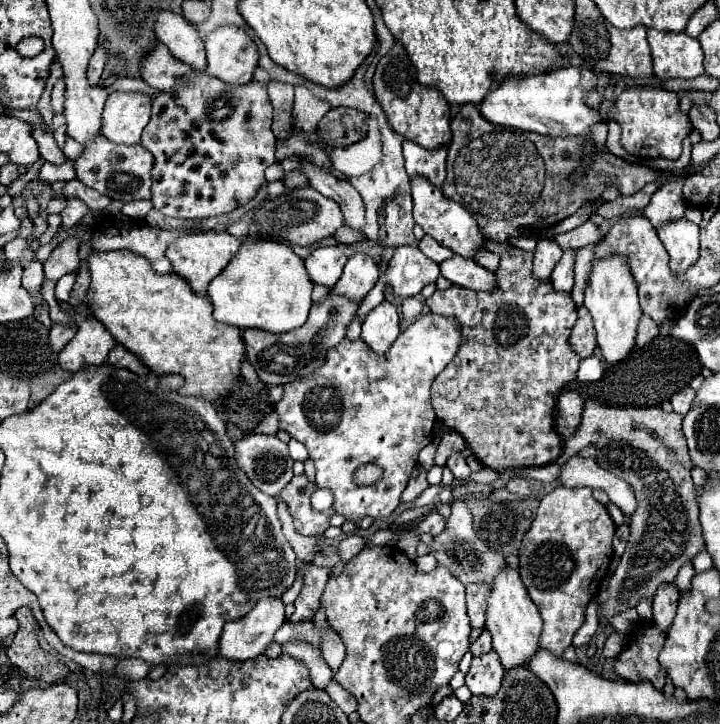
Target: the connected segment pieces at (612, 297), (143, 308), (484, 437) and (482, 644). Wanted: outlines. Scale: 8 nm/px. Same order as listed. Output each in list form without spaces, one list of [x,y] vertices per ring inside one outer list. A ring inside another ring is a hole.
[[[622,255],[592,263],[592,275],[590,275],[590,281],[586,287],[584,305],[592,313],[594,329],[596,329],[596,343],[602,351],[604,361],[608,365],[616,365],[618,361],[626,359],[636,347],[636,329],[638,329],[638,321],[642,317],[642,309],[638,303],[636,283],[634,283],[630,269],[626,267],[626,261],[622,259]]]
[[[130,249],[108,251],[88,257],[92,275],[86,303],[94,317],[106,325],[114,339],[158,375],[180,375],[184,385],[180,395],[200,395],[222,409],[228,395],[242,377],[240,367],[246,357],[242,329],[222,325],[212,317],[208,297],[196,295],[176,273],[160,275],[150,263]]]
[[[512,249],[504,253],[496,277],[496,291],[474,292],[452,285],[444,291],[436,290],[426,299],[432,313],[454,317],[462,331],[458,355],[432,383],[432,405],[438,419],[448,429],[462,433],[466,445],[482,465],[496,471],[542,467],[558,459],[562,453],[562,439],[572,437],[582,419],[584,401],[578,391],[567,389],[568,383],[576,379],[580,363],[568,343],[572,325],[576,323],[576,305],[568,293],[554,291],[550,281],[532,277],[532,253],[528,251]]]
[[[484,629],[480,633],[480,637],[470,645],[470,651],[472,651],[472,655],[482,655],[482,653],[492,651],[492,637],[490,637],[488,629]]]

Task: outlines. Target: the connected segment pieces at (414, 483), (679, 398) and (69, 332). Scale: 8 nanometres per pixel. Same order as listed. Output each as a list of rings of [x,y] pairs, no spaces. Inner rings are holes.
[[[416,467],[416,469],[414,469],[414,475],[410,477],[408,487],[404,489],[404,493],[402,493],[402,497],[400,497],[400,501],[402,501],[402,503],[414,501],[426,487],[428,487],[428,483],[426,483],[426,471],[424,471],[422,467]]]
[[[684,387],[682,391],[678,391],[678,395],[674,395],[674,399],[672,399],[672,407],[674,407],[674,411],[680,413],[680,415],[686,415],[688,409],[692,407],[694,395],[696,395],[696,393],[694,393],[692,387]]]
[[[52,325],[52,329],[50,329],[50,349],[54,351],[54,353],[60,353],[62,349],[64,349],[64,345],[74,337],[74,333],[76,333],[76,329],[74,327],[62,327],[62,325]]]

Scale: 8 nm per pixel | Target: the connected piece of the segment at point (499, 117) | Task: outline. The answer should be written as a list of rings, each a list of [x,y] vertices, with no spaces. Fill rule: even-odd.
[[[566,65],[542,75],[508,79],[498,89],[488,93],[478,109],[482,109],[484,119],[494,125],[534,131],[550,137],[584,137],[594,143],[590,127],[600,123],[602,115],[586,105],[586,95],[596,89],[596,83],[598,79],[590,69]]]

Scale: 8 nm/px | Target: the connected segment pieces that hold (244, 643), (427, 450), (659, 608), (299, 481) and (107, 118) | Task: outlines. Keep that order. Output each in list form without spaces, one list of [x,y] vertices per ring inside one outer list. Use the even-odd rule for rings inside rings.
[[[262,599],[256,603],[256,607],[244,615],[238,621],[226,623],[222,637],[220,637],[220,653],[218,657],[226,657],[226,659],[234,659],[234,661],[246,661],[246,659],[254,659],[258,655],[262,655],[270,643],[274,643],[274,633],[282,627],[282,623],[286,621],[284,617],[284,603],[282,599]]]
[[[436,435],[433,440],[421,450],[418,457],[418,462],[427,471],[429,471],[434,466],[434,455],[440,444],[441,437]]]
[[[676,585],[660,587],[656,591],[656,595],[654,595],[654,601],[652,601],[654,623],[660,627],[662,633],[668,633],[668,629],[670,629],[670,625],[674,621],[678,599],[680,599],[680,591],[676,589]]]
[[[306,475],[292,477],[292,481],[278,493],[278,501],[288,505],[288,511],[294,519],[296,531],[302,535],[322,535],[330,527],[328,513],[314,511],[310,497],[316,491],[316,485],[310,483]]]
[[[114,91],[102,111],[102,135],[116,145],[138,145],[150,121],[150,97]]]

